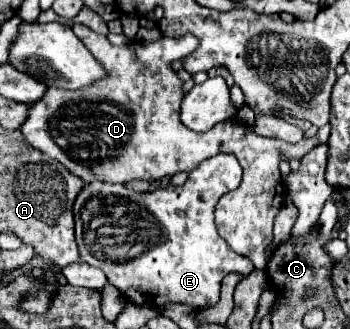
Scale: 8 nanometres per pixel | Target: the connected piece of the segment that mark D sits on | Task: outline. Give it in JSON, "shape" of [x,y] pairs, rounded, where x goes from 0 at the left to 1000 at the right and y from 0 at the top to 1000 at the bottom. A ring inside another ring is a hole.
{"shape":[[[211,73],[211,103],[246,134],[246,146],[263,158],[269,176],[303,207],[303,237],[274,243],[269,255],[229,267],[229,274],[183,274],[183,267],[137,267],[131,292],[114,310],[114,347],[120,353],[80,353],[74,377],[63,377],[63,407],[74,413],[80,438],[120,456],[143,480],[177,492],[206,529],[240,547],[240,559],[257,553],[314,553],[314,559],[366,559],[377,547],[423,547],[446,553],[463,541],[491,541],[503,523],[543,526],[589,480],[617,468],[669,468],[697,511],[697,541],[680,565],[680,578],[663,578],[634,596],[634,608],[617,626],[617,687],[623,711],[646,729],[651,754],[674,772],[691,772],[726,796],[737,821],[760,815],[760,742],[777,729],[777,693],[783,663],[811,614],[811,553],[800,535],[800,474],[840,474],[857,480],[874,462],[886,462],[903,444],[903,419],[863,426],[851,438],[823,438],[794,419],[760,419],[737,413],[720,383],[703,383],[680,371],[680,359],[634,365],[606,395],[566,407],[543,389],[531,389],[514,371],[514,310],[531,286],[526,249],[503,231],[503,213],[491,207],[497,182],[514,182],[537,164],[549,164],[566,146],[566,116],[554,103],[526,103],[514,116],[491,109],[457,109],[446,128],[371,128],[366,140],[326,140],[309,128],[303,109],[286,109],[246,85],[240,73]],[[166,328],[211,328],[211,353],[166,353]],[[114,377],[131,377],[160,395],[126,395],[114,401]]]}

